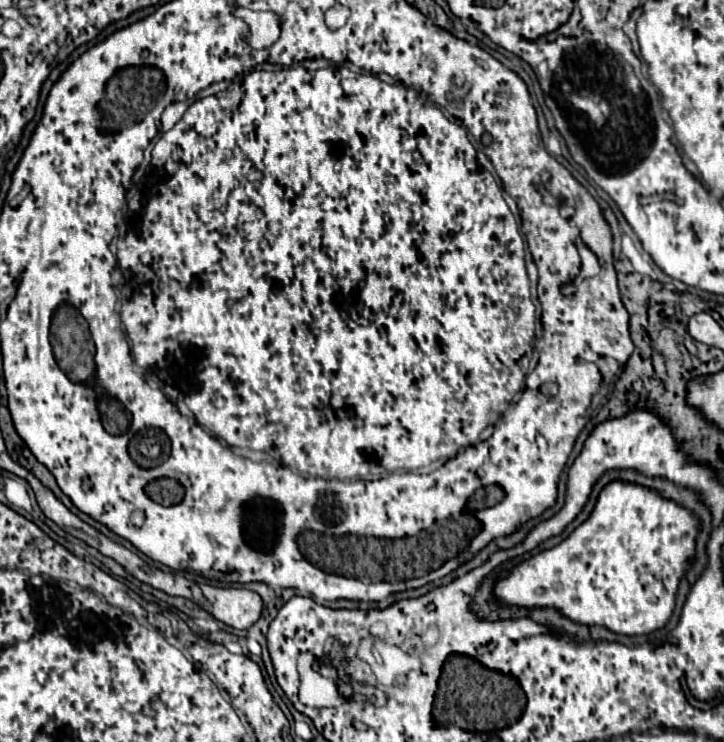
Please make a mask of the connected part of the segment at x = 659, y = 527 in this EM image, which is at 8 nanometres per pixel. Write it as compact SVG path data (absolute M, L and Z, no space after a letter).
M611 481L607 483L591 515L559 545L545 549L513 569L507 571L493 585L493 599L499 605L541 609L553 607L563 617L581 625L599 625L619 635L647 635L663 629L675 609L675 597L681 579L687 573L687 563L695 557L695 541L699 535L701 519L687 507L673 499L665 499L657 489L637 485L631 481Z

